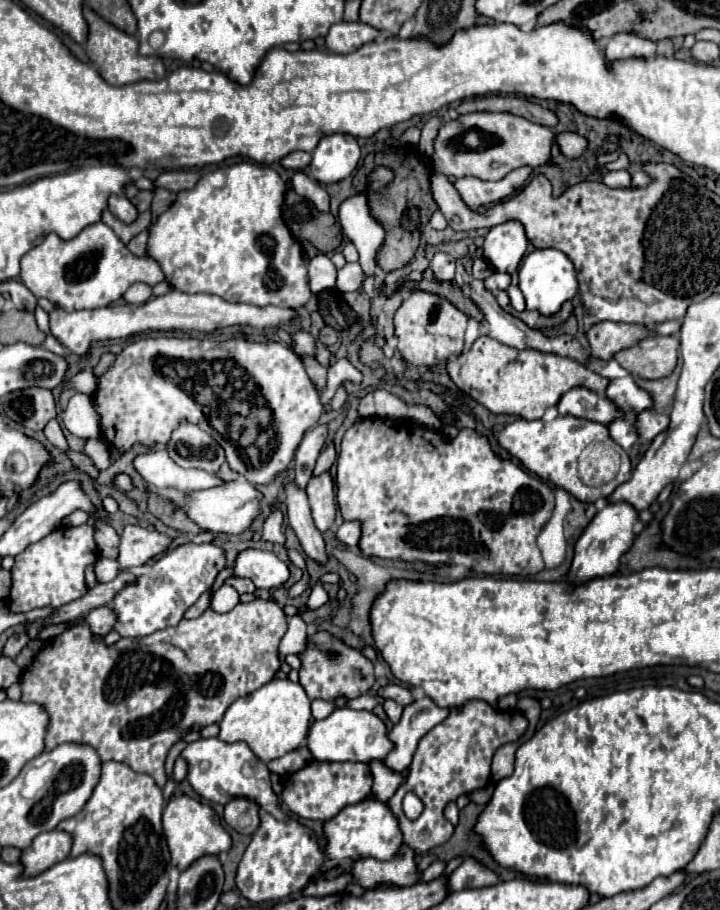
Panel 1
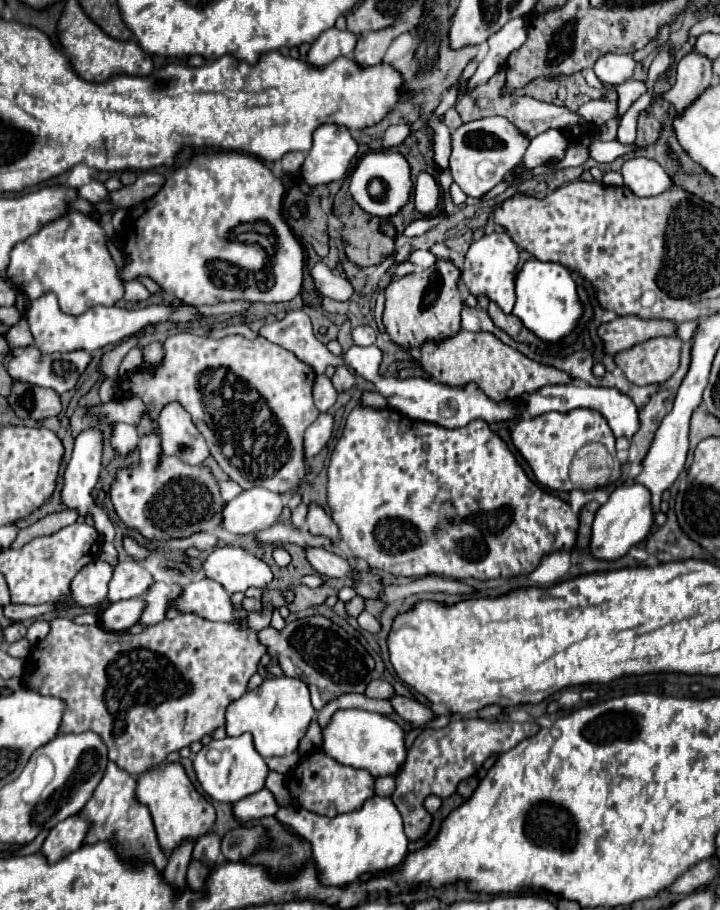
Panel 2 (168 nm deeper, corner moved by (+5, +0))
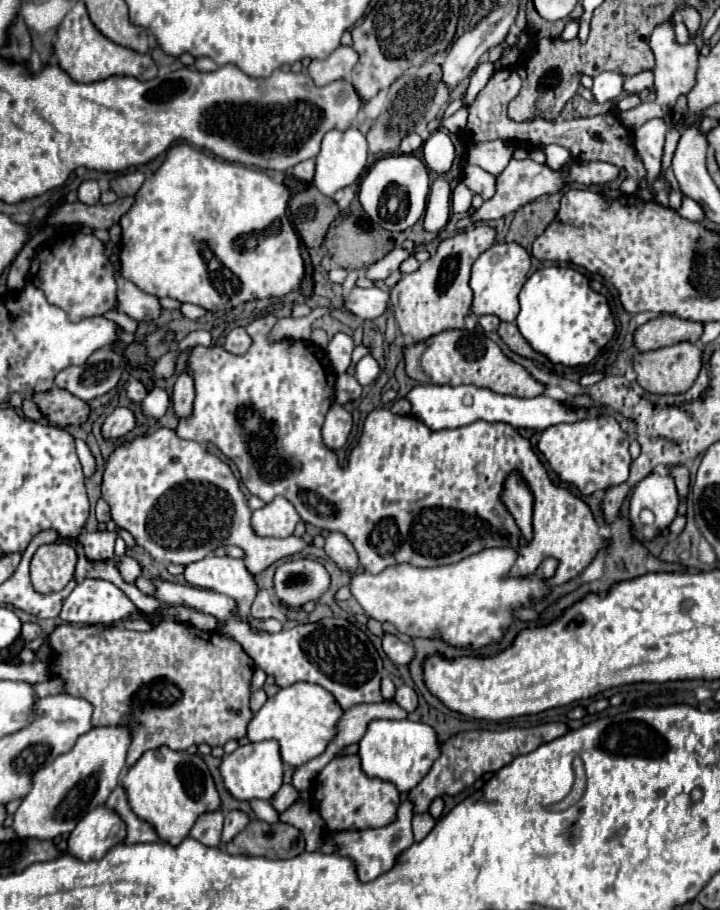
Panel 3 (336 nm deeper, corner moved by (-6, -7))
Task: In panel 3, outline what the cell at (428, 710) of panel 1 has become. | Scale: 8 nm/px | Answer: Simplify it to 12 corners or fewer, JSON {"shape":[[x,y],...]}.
{"shape":[[401,685],[395,703],[407,713],[417,709],[417,695],[411,687]]}

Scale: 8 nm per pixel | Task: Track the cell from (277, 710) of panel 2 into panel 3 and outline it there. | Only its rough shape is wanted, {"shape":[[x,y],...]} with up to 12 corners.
{"shape":[[301,681],[249,721],[249,741],[275,739],[299,767],[325,751],[343,709]]}

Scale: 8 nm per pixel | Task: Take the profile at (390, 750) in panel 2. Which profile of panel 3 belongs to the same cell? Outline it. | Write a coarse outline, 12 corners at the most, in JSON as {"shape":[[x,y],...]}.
{"shape":[[409,719],[369,723],[367,777],[411,791],[439,757],[435,731]]}

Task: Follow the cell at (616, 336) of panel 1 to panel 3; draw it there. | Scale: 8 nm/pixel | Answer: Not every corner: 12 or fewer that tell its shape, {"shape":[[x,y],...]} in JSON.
{"shape":[[661,315],[637,327],[639,351],[695,343],[703,325]]}

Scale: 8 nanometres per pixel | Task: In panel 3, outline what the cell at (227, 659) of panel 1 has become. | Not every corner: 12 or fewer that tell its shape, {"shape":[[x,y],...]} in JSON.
{"shape":[[161,621],[63,623],[51,675],[163,745],[245,737],[257,665],[235,639]]}

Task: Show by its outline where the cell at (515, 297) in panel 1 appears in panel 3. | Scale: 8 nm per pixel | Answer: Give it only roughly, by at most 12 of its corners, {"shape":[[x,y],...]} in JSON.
{"shape":[[495,243],[471,271],[473,313],[515,321],[531,255]]}

